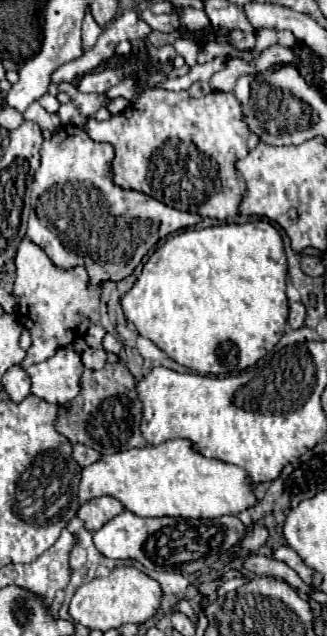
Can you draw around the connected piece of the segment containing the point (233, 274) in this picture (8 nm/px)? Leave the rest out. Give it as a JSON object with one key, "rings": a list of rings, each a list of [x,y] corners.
{"rings":[[[256,219],[256,221],[248,221],[248,223],[232,223],[232,225],[214,225],[214,227],[206,227],[206,229],[198,229],[198,231],[182,231],[176,233],[172,237],[166,239],[166,243],[162,247],[158,247],[150,259],[144,263],[144,269],[140,273],[140,277],[136,279],[136,283],[132,285],[132,289],[122,297],[122,309],[124,315],[130,323],[134,323],[136,331],[150,339],[156,347],[160,347],[170,359],[174,359],[176,363],[184,365],[190,371],[196,371],[200,375],[232,375],[232,373],[240,373],[246,367],[252,367],[258,359],[262,359],[268,351],[272,351],[272,347],[280,341],[284,327],[286,327],[286,319],[288,319],[288,299],[286,299],[286,255],[284,255],[284,247],[282,247],[282,237],[280,233],[272,227],[270,221],[266,219]]]}

